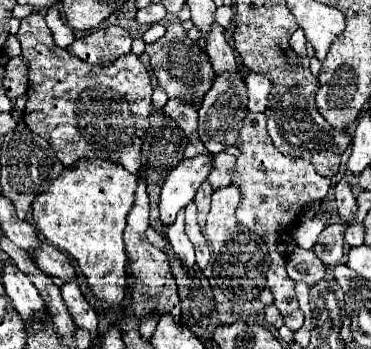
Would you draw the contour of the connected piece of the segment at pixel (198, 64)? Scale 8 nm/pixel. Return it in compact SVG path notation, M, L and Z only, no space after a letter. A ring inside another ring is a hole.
M179 22L169 24L167 32L163 38L159 38L153 44L145 46L145 52L151 58L151 68L159 80L159 86L173 98L179 96L183 100L189 100L191 104L199 104L199 100L203 100L203 94L207 94L207 90L213 84L213 70L211 70L211 62L205 54L205 50L201 50L197 46L197 42L189 40L185 36L185 30Z

